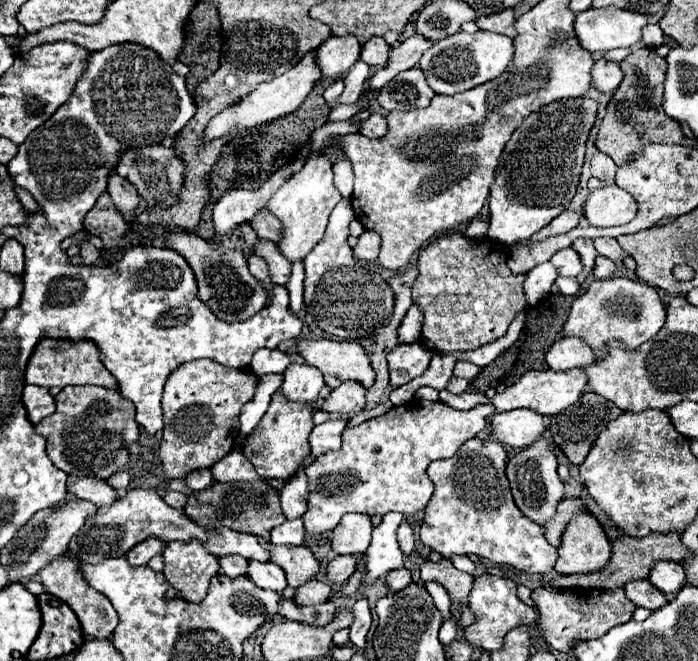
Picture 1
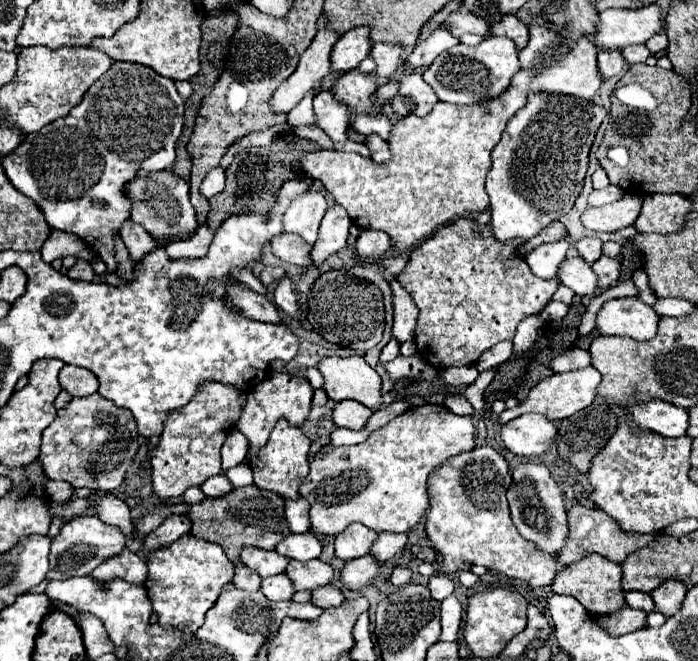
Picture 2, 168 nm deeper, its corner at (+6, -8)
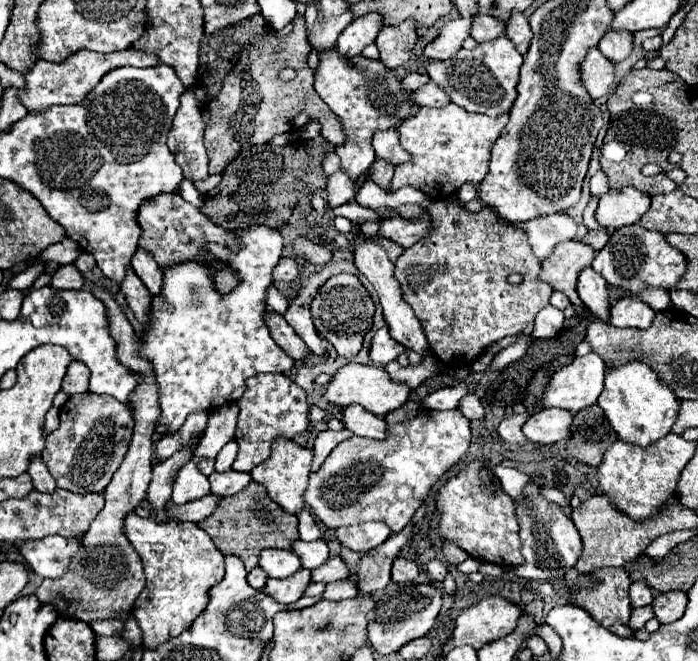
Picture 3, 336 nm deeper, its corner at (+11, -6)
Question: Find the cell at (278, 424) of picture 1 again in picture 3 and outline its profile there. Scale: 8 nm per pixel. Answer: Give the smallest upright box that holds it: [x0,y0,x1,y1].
[251,438,313,514]

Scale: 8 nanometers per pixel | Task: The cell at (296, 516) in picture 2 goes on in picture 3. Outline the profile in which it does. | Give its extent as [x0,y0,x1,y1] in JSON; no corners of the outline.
[297,510,323,542]

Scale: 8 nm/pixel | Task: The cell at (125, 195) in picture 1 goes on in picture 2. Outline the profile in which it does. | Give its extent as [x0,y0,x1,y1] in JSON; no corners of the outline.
[118,220,156,262]

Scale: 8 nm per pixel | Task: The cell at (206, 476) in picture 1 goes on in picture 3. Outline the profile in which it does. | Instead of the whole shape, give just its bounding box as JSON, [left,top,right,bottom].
[209,470,251,496]

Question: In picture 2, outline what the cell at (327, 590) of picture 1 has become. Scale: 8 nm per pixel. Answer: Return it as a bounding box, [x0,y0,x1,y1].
[310,586,344,608]

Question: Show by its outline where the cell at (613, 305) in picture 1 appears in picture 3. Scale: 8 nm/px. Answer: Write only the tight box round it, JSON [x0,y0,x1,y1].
[611,298,655,328]

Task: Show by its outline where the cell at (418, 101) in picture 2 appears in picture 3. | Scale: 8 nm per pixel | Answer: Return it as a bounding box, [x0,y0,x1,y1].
[413,82,451,108]

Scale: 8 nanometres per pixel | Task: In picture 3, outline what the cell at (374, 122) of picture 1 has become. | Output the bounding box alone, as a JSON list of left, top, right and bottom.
[373,162,393,190]

